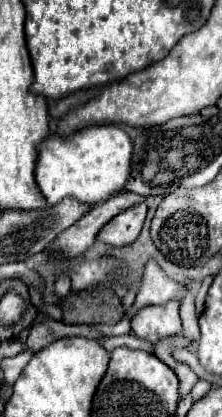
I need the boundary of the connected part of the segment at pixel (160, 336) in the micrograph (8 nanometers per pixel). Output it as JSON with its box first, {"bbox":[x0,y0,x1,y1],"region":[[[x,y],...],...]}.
{"bbox":[132,300,182,344],"region":[[[172,300],[164,306],[146,306],[132,318],[132,334],[152,344],[182,334],[182,320],[178,314],[178,302]]]}

